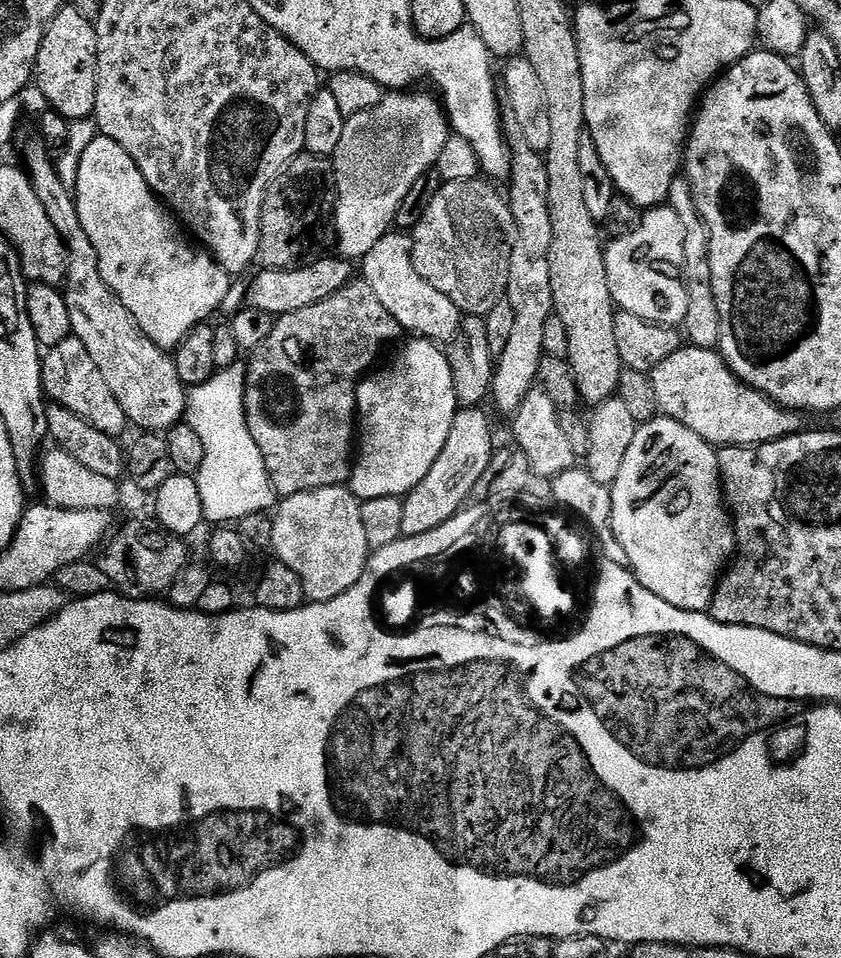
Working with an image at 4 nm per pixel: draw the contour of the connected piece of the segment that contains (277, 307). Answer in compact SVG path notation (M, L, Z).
M336 254L326 257L325 260L306 264L291 268L260 268L252 280L252 285L249 283L246 288L247 307L262 310L267 316L279 318L286 314L294 314L294 310L306 310L306 306L314 306L314 302L330 298L330 294L338 294L338 290L351 284L354 279L353 261L345 260Z

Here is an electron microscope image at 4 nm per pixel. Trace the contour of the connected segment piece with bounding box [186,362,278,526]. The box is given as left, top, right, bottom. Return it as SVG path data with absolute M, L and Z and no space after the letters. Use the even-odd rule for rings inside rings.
M237 362L188 392L186 423L194 426L206 449L206 458L202 458L200 471L195 475L196 485L198 494L202 494L205 521L212 526L228 526L246 518L246 514L268 512L278 500L266 474L266 462L258 450L258 442L254 442L246 422L244 387L247 377L245 365Z

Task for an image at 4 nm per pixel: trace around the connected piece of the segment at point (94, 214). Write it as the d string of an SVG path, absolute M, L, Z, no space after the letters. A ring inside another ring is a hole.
M97 134L90 146L86 146L86 154L82 154L82 162L78 166L74 199L82 230L86 230L86 238L90 238L98 254L100 273L106 286L110 286L122 306L126 306L126 310L134 314L140 329L159 348L175 350L188 332L212 318L208 316L221 311L230 287L229 273L207 251L201 250L189 239L177 217L152 191L146 178L142 178L134 158L130 158L130 154L126 154L126 150L118 146L118 142Z

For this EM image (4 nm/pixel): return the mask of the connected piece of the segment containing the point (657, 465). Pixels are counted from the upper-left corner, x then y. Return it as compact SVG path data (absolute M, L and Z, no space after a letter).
M667 418L649 420L648 423L637 427L634 442L630 442L630 450L626 453L626 459L622 461L622 470L618 470L618 478L610 485L613 502L611 528L629 559L628 568L636 575L637 582L646 586L646 590L650 590L650 594L658 594L662 602L670 602L670 606L678 606L687 612L707 613L711 609L712 595L716 593L718 581L736 552L736 530L732 527L732 518L724 499L716 453L717 449L713 445L698 438L694 430L682 426L676 420Z

